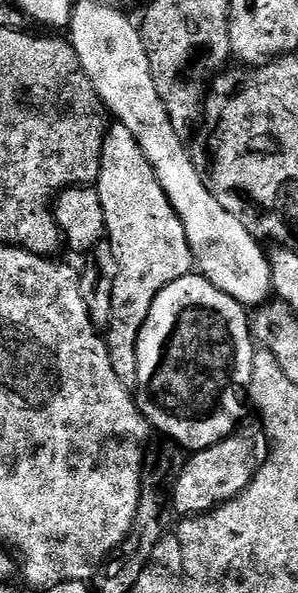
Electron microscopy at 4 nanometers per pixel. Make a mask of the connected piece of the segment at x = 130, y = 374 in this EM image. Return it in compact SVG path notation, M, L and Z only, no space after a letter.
M118 121L112 122L105 133L97 190L101 197L101 209L105 209L105 239L108 244L111 242L111 255L115 258L115 276L109 279L112 315L105 330L105 338L109 361L113 361L113 373L117 373L121 385L131 389L137 381L137 341L149 317L149 309L153 309L153 301L157 293L161 293L161 289L192 274L195 258L191 252L189 237L185 237L185 225L181 225L181 217L177 217L169 197L165 197L165 189L161 189L161 181L157 181L153 165L149 165L145 153L141 153L137 137L133 137L133 133L129 133L129 129L125 129L125 125Z

